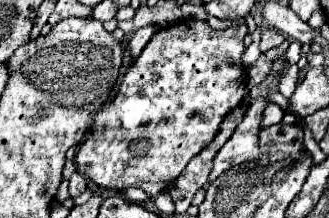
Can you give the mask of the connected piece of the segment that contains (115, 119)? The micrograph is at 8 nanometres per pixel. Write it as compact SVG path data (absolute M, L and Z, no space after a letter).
M195 18L181 20L153 34L141 56L127 70L117 96L93 116L91 134L79 146L75 158L77 170L103 188L125 190L127 186L137 186L147 190L149 196L165 192L187 162L209 146L227 112L243 100L247 92L245 72L241 68L245 34L245 24L213 30L205 20Z

